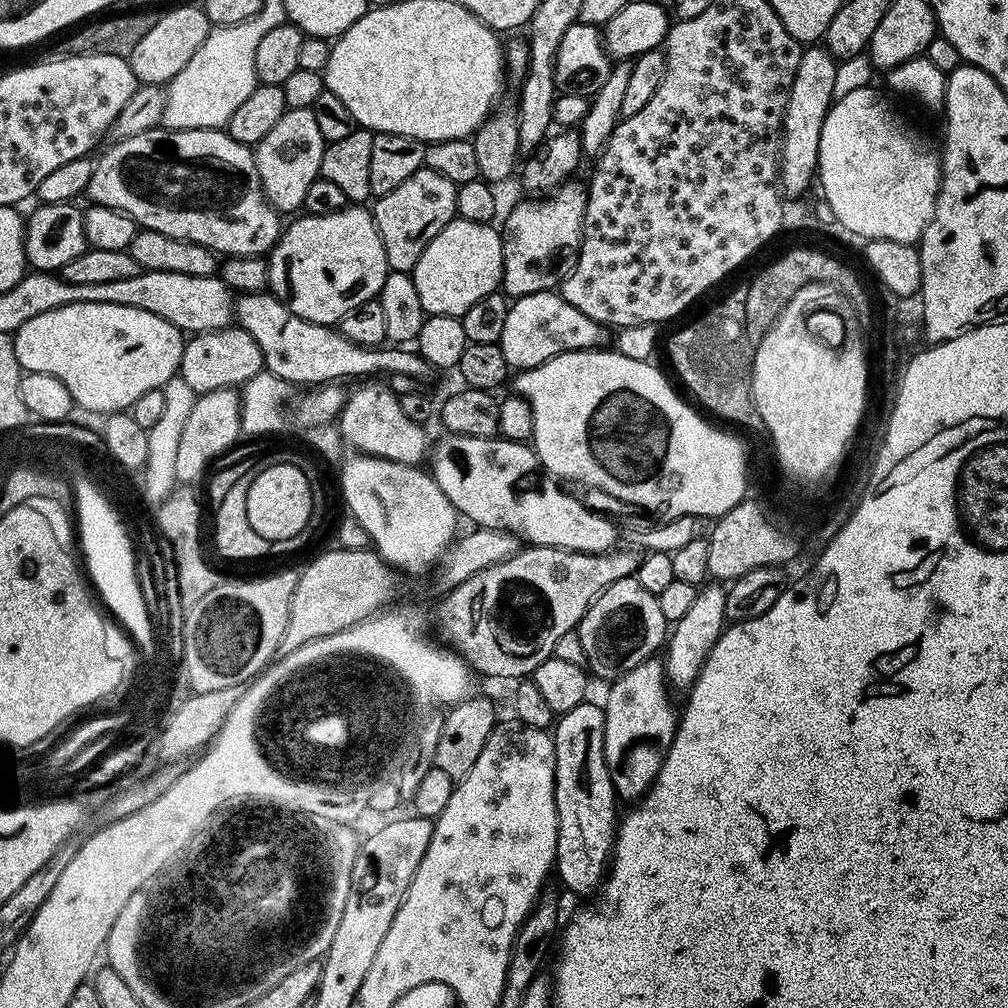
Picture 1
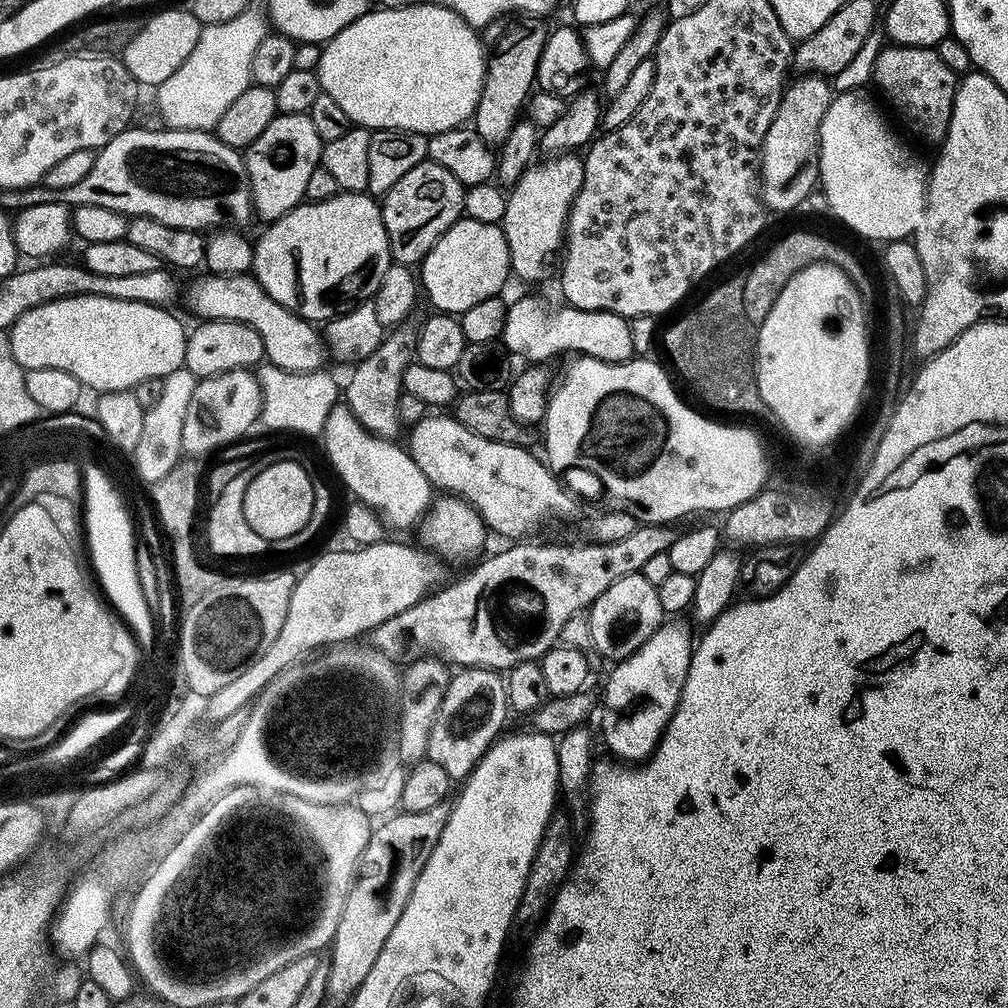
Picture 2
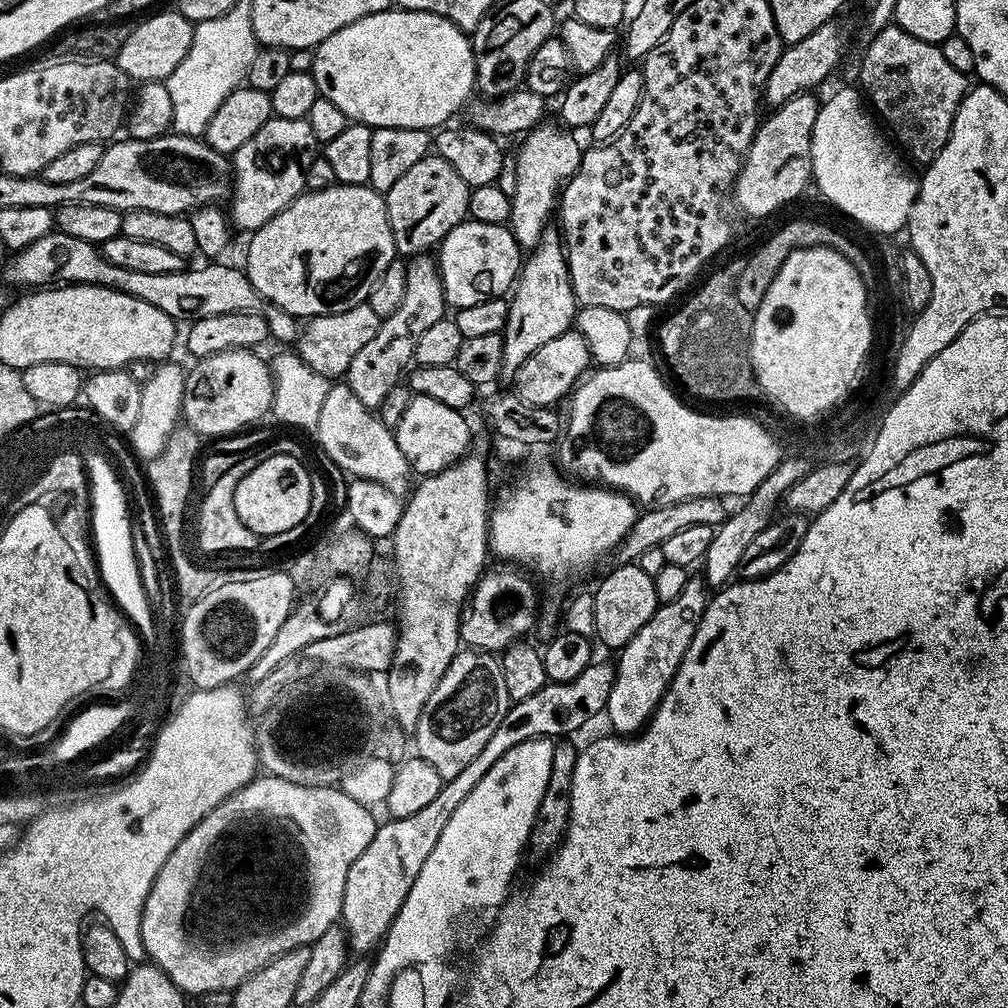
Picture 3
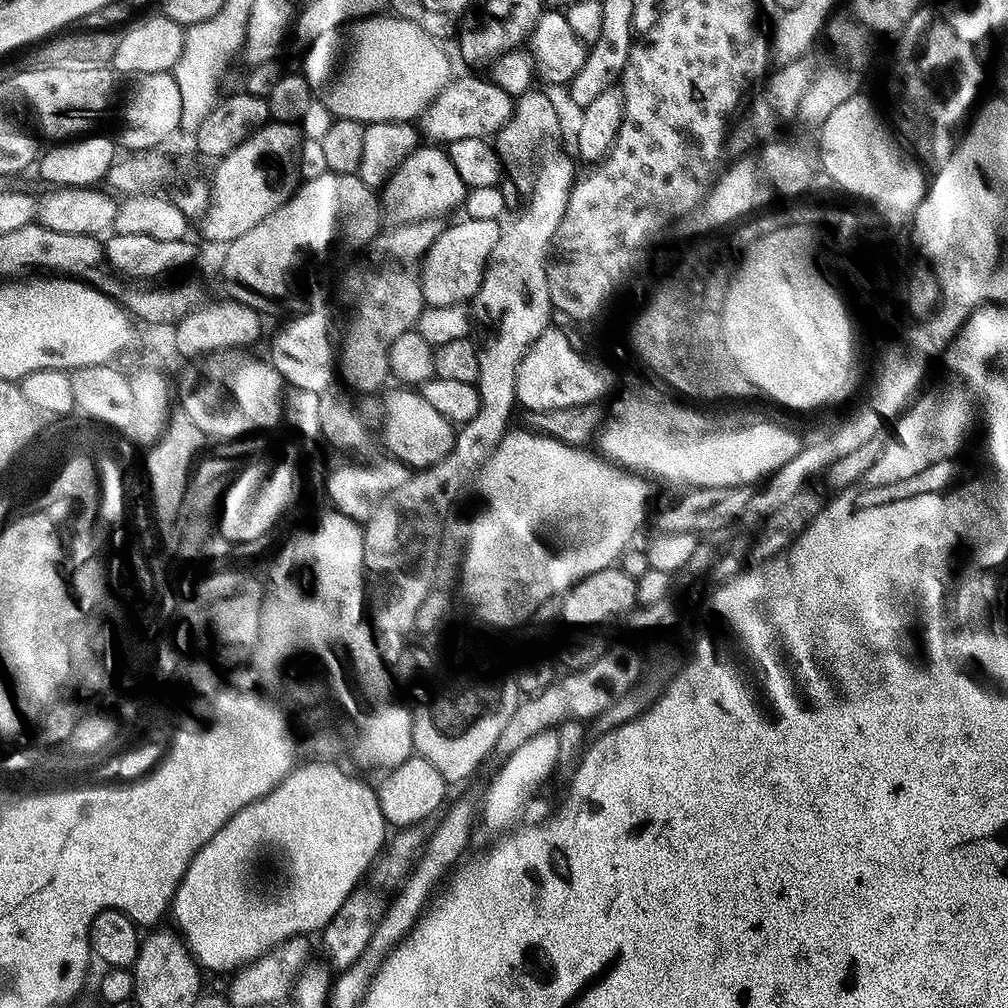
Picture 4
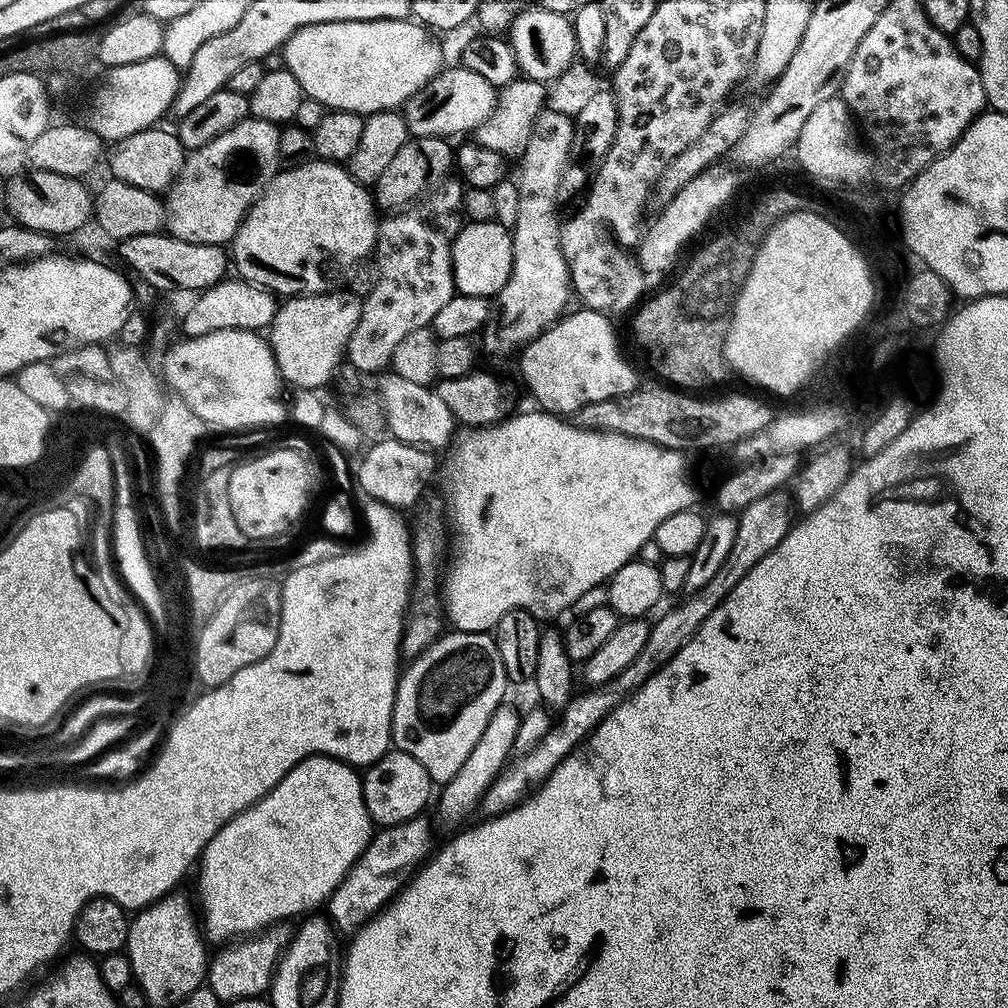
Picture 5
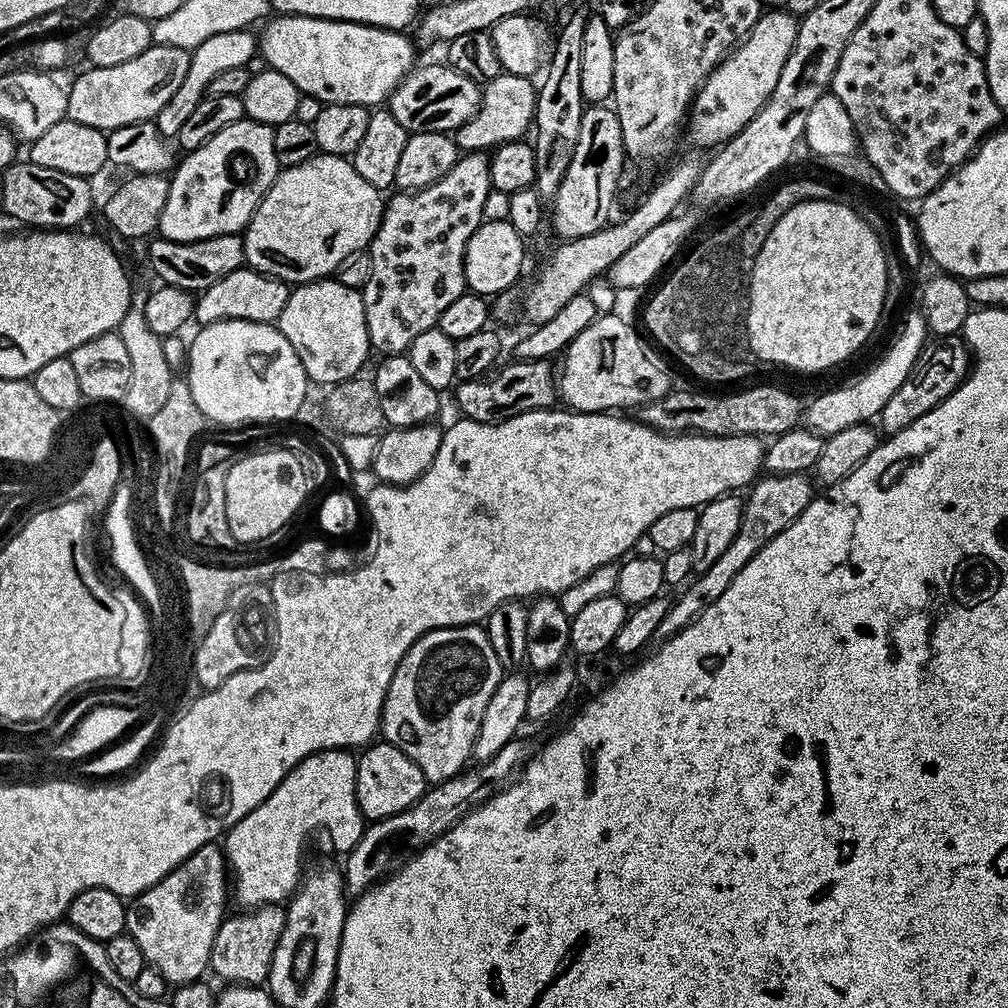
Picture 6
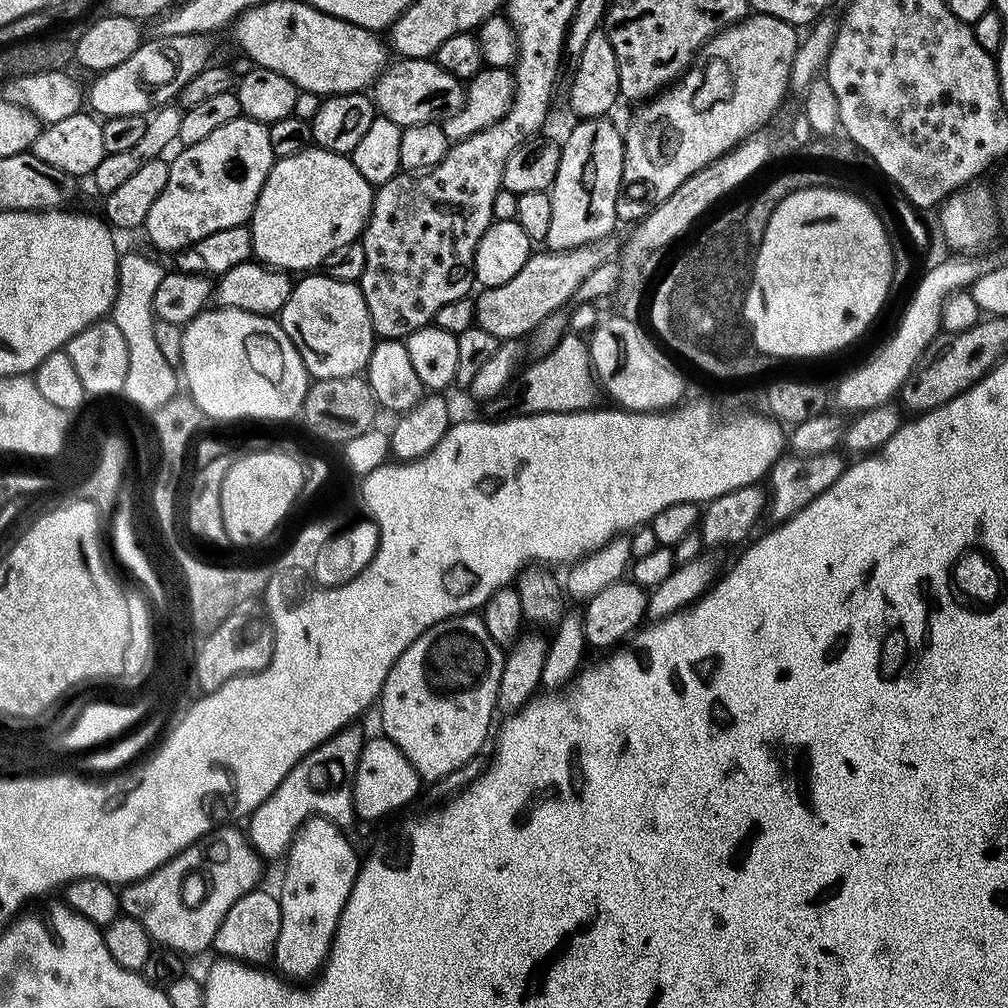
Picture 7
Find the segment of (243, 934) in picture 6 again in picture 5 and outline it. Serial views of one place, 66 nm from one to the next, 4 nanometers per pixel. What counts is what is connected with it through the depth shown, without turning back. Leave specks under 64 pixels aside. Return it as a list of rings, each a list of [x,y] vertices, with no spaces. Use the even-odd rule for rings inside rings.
[[[281,922],[247,938],[228,942],[208,961],[206,987],[222,1002],[263,997],[272,987],[272,974],[290,939],[290,928]]]

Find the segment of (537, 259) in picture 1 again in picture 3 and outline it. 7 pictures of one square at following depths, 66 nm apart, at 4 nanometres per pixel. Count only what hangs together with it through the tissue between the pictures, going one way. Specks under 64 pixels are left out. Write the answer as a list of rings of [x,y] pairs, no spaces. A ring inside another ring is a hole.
[[[541,122],[536,127],[529,129],[526,135],[519,141],[520,149],[516,152],[514,163],[516,166],[516,189],[512,195],[512,218],[510,227],[514,238],[520,244],[521,249],[531,250],[536,247],[537,241],[546,231],[544,219],[548,211],[553,211],[554,201],[561,191],[562,185],[567,182],[578,170],[580,157],[582,155],[582,144],[575,140],[571,131],[565,130],[559,123],[548,124]]]

